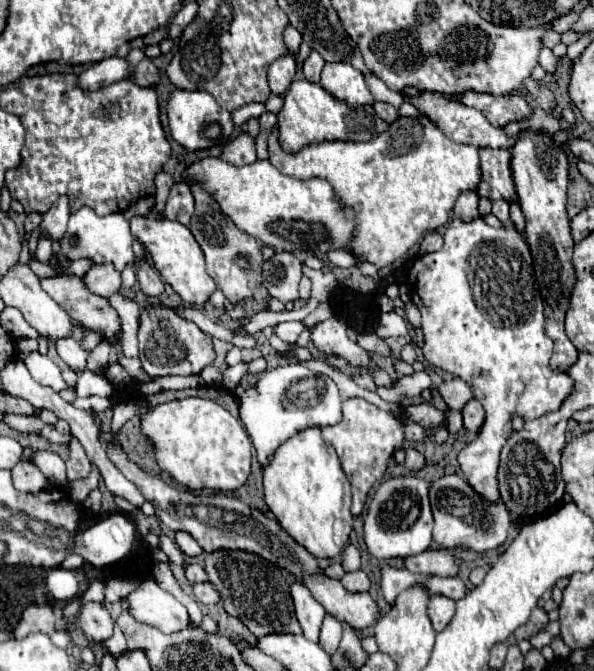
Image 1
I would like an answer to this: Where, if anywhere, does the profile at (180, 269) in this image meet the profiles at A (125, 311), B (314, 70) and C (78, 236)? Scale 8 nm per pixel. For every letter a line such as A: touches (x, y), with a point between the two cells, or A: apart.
A: apart
B: apart
C: touches (130, 229)

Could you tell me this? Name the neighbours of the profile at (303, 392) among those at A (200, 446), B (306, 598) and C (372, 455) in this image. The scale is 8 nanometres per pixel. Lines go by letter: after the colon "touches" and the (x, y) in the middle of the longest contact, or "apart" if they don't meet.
A: touches (245, 431)
B: apart
C: touches (339, 420)

